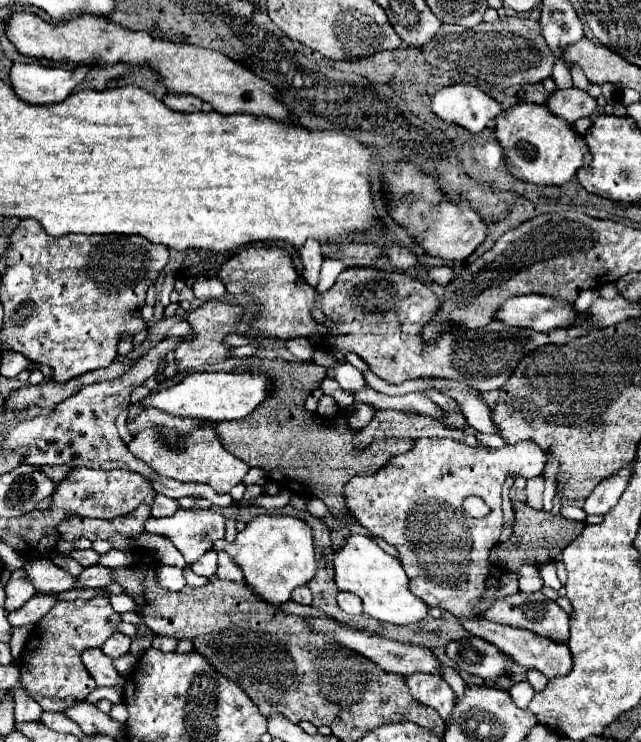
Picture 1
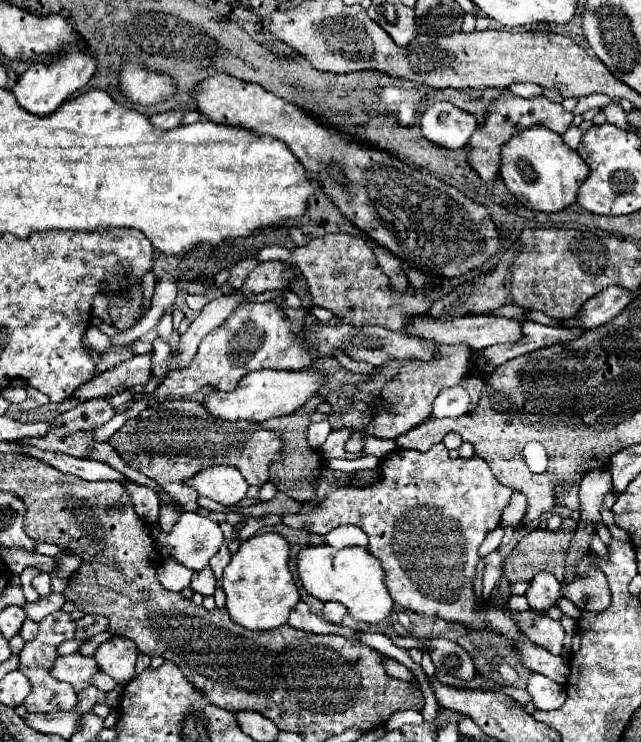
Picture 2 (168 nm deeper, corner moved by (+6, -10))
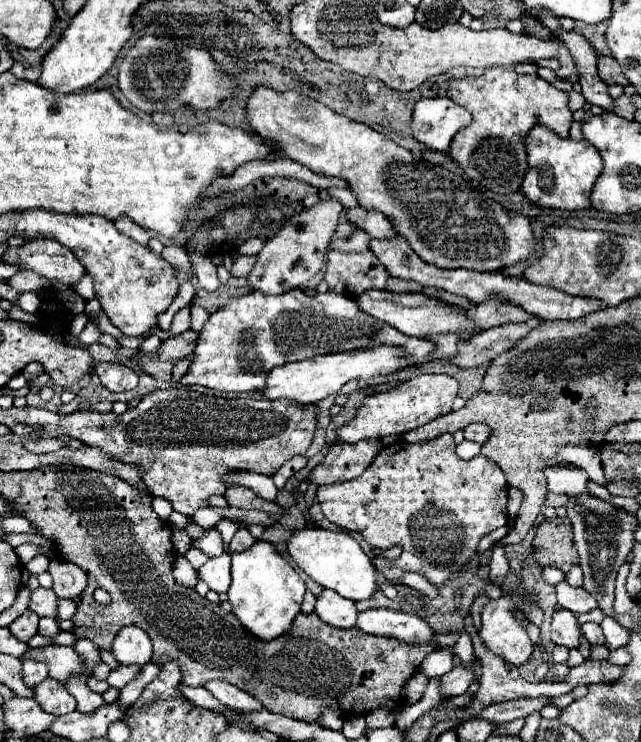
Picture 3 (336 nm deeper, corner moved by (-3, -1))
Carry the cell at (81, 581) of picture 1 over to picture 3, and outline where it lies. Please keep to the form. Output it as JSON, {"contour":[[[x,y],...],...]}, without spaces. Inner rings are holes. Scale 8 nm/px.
{"contour":[[[39,587],[31,593],[29,609],[39,617],[57,617],[57,595],[53,589]]]}

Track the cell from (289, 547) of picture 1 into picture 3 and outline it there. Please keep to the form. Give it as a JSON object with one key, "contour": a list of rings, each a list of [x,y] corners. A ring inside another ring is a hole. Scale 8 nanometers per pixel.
{"contour":[[[255,541],[247,551],[231,553],[231,559],[233,581],[229,587],[229,603],[233,605],[233,615],[251,635],[263,641],[273,641],[285,635],[301,609],[305,595],[303,579],[267,541]]]}

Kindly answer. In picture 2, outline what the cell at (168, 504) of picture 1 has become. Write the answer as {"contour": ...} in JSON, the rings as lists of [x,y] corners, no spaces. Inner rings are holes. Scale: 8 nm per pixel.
{"contour":[[[126,484],[126,490],[130,492],[134,508],[140,514],[140,518],[144,518],[146,522],[156,522],[158,520],[158,508],[160,508],[158,496],[152,490],[138,486],[138,484]]]}

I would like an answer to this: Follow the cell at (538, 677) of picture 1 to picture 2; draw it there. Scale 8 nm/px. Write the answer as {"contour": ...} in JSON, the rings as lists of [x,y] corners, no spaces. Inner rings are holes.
{"contour":[[[536,672],[530,674],[526,692],[530,694],[534,706],[540,710],[560,708],[564,704],[564,698],[566,698],[566,690],[562,684],[556,684],[554,680],[550,680],[542,674],[536,674]]]}

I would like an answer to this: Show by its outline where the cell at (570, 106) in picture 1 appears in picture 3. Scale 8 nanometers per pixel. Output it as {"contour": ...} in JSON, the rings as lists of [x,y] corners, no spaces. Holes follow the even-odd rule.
{"contour":[[[491,67],[481,77],[451,79],[447,95],[473,117],[471,125],[459,129],[453,137],[449,157],[471,179],[499,195],[519,191],[527,171],[525,137],[535,125],[543,125],[567,139],[573,123],[573,113],[567,107],[567,93],[555,89],[539,75],[519,75],[509,69]]]}

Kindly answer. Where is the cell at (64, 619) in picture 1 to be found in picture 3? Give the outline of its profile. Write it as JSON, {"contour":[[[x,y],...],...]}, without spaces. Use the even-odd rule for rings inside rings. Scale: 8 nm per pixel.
{"contour":[[[51,677],[45,679],[37,687],[35,701],[41,705],[41,709],[45,709],[47,713],[53,713],[53,715],[65,715],[69,711],[75,711],[75,707],[77,707],[73,697],[69,693],[65,693],[63,683],[59,683]]]}

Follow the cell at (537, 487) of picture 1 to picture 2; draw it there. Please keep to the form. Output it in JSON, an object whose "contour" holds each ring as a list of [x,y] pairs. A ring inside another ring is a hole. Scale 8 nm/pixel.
{"contour":[[[514,492],[508,506],[502,512],[502,522],[500,526],[518,526],[522,522],[522,518],[526,518],[526,504],[528,500],[524,498],[522,492]]]}

